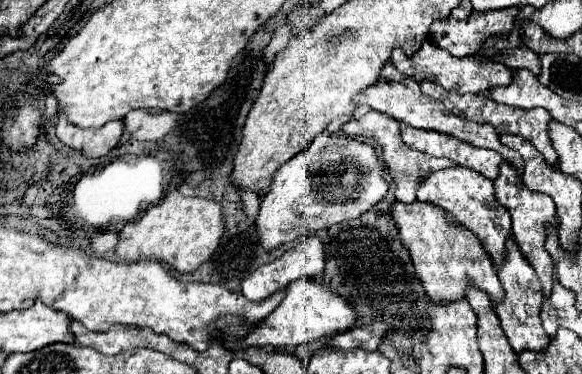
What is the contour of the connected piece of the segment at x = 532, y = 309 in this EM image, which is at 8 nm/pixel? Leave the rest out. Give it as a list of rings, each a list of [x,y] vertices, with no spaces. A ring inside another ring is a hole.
[[[506,239],[506,257],[504,257],[504,265],[496,269],[498,271],[498,279],[504,287],[504,301],[502,303],[492,303],[494,313],[500,319],[502,331],[508,337],[510,345],[514,347],[516,353],[520,351],[538,351],[544,349],[550,343],[550,337],[546,335],[542,323],[540,323],[540,305],[542,305],[542,287],[538,283],[538,277],[534,275],[534,269],[530,267],[530,263],[526,263],[526,257],[522,255],[522,251],[518,251],[518,245],[514,243],[514,239]]]

